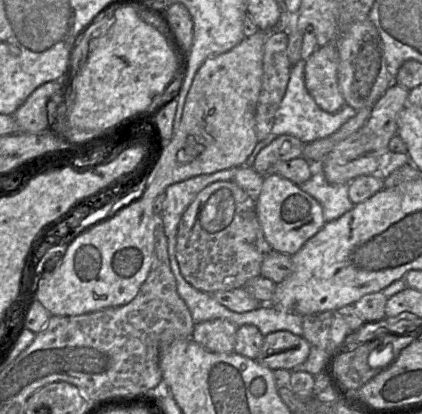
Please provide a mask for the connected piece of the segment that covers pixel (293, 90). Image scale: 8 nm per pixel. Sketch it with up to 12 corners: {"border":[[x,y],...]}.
{"border":[[305,61],[292,66],[266,139],[245,163],[282,135],[306,144],[332,135],[357,111],[322,110],[306,89]]}

